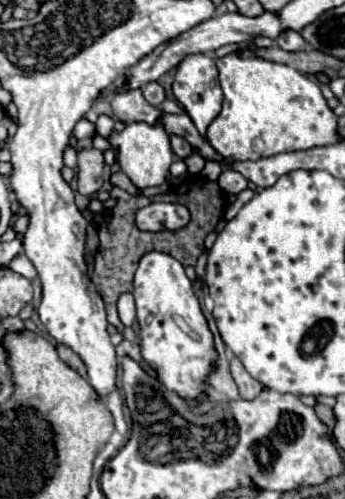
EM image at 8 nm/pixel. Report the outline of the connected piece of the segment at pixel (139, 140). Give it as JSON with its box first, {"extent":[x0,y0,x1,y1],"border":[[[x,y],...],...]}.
{"extent":[109,122,173,188],"border":[[[145,122],[127,124],[125,130],[117,136],[113,134],[109,142],[111,144],[117,142],[117,148],[121,152],[121,172],[125,172],[137,188],[161,186],[167,180],[167,172],[173,162],[173,150],[167,132],[161,126],[149,126]]]}

